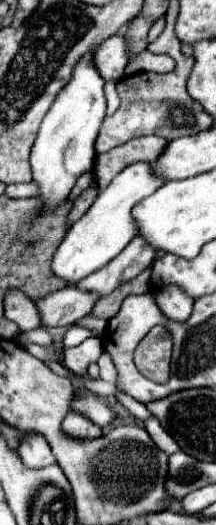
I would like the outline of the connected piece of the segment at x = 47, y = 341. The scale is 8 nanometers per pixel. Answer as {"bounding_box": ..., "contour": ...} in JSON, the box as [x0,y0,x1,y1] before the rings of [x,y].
{"bounding_box":[23,328,53,348],"contour":[[[35,328],[31,332],[23,332],[23,336],[25,336],[27,342],[33,342],[33,344],[39,344],[39,346],[45,346],[45,348],[53,348],[53,340],[43,328]]]}

